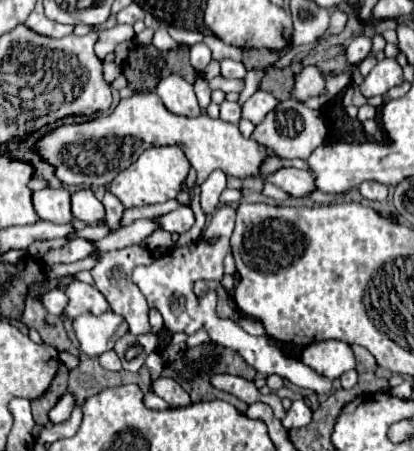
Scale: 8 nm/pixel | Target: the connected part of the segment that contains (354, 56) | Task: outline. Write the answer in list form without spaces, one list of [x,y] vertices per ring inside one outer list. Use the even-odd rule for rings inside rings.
[[[364,35],[356,37],[356,39],[350,43],[348,51],[346,51],[346,59],[348,59],[348,63],[350,63],[350,65],[360,63],[360,61],[362,61],[362,59],[368,55],[370,45],[372,45],[372,41],[370,41],[368,37],[364,37]]]

